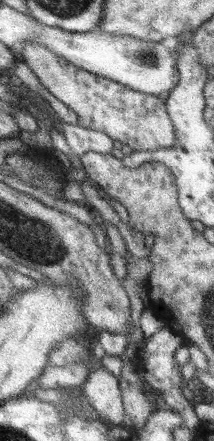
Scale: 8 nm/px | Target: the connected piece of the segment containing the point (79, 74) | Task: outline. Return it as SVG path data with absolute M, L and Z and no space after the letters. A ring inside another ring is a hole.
M21 44L21 60L36 74L40 83L71 108L79 118L78 124L93 129L128 144L134 151L163 151L178 142L175 124L166 109L166 104L157 96L137 92L127 85L97 76L87 69L79 68L61 56L47 50L41 44Z

